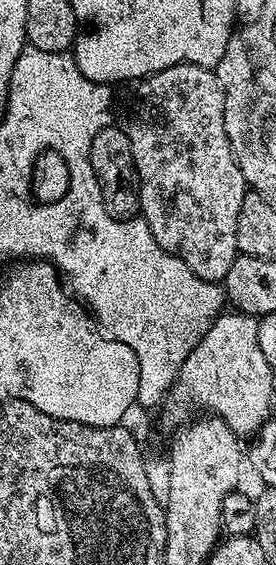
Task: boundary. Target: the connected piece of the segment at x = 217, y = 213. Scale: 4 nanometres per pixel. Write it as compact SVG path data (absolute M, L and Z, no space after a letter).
M177 63L168 69L160 69L156 73L146 76L137 84L138 92L134 95L134 112L130 115L128 134L132 145L132 157L138 170L138 206L141 218L152 229L152 237L156 237L156 245L168 253L178 255L196 277L209 283L222 283L226 278L228 269L232 269L232 261L239 255L236 241L236 217L240 217L240 205L244 205L247 185L244 173L240 173L240 165L232 153L232 145L228 141L228 133L224 129L224 93L217 74L211 68L198 67L195 63Z

